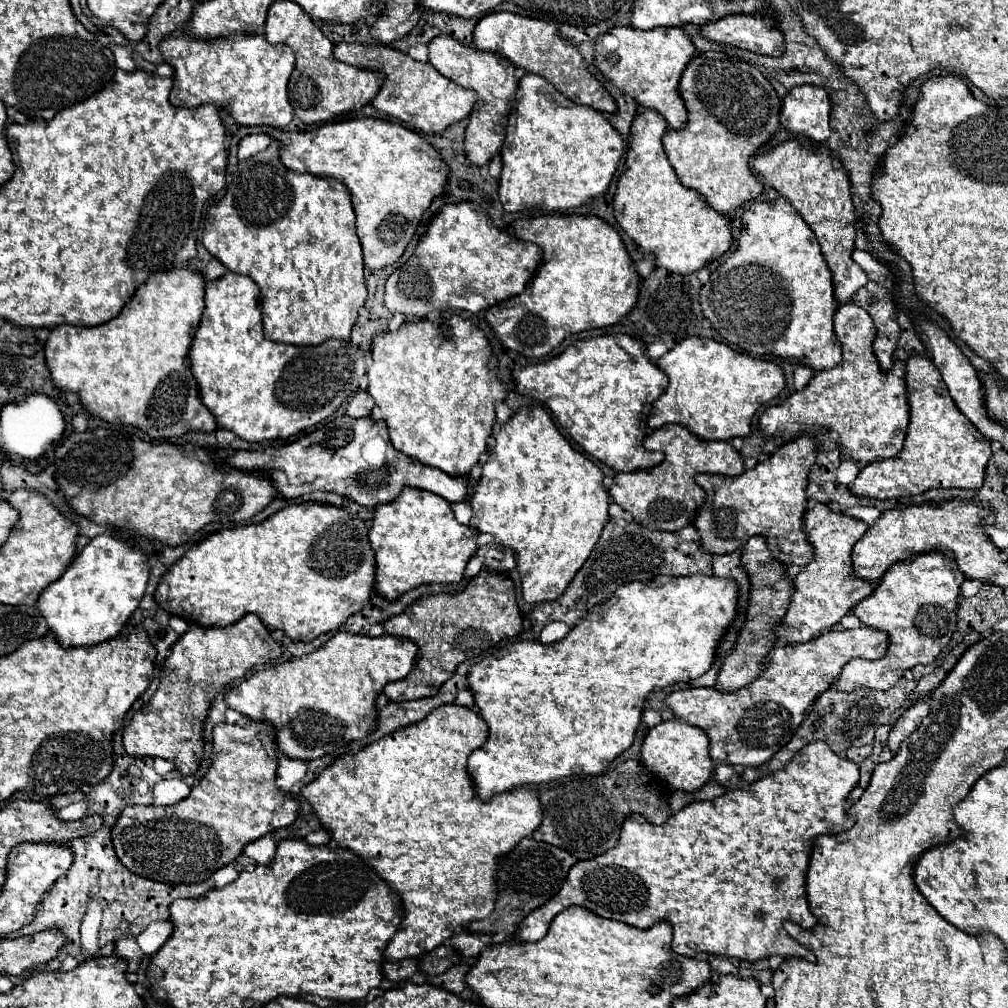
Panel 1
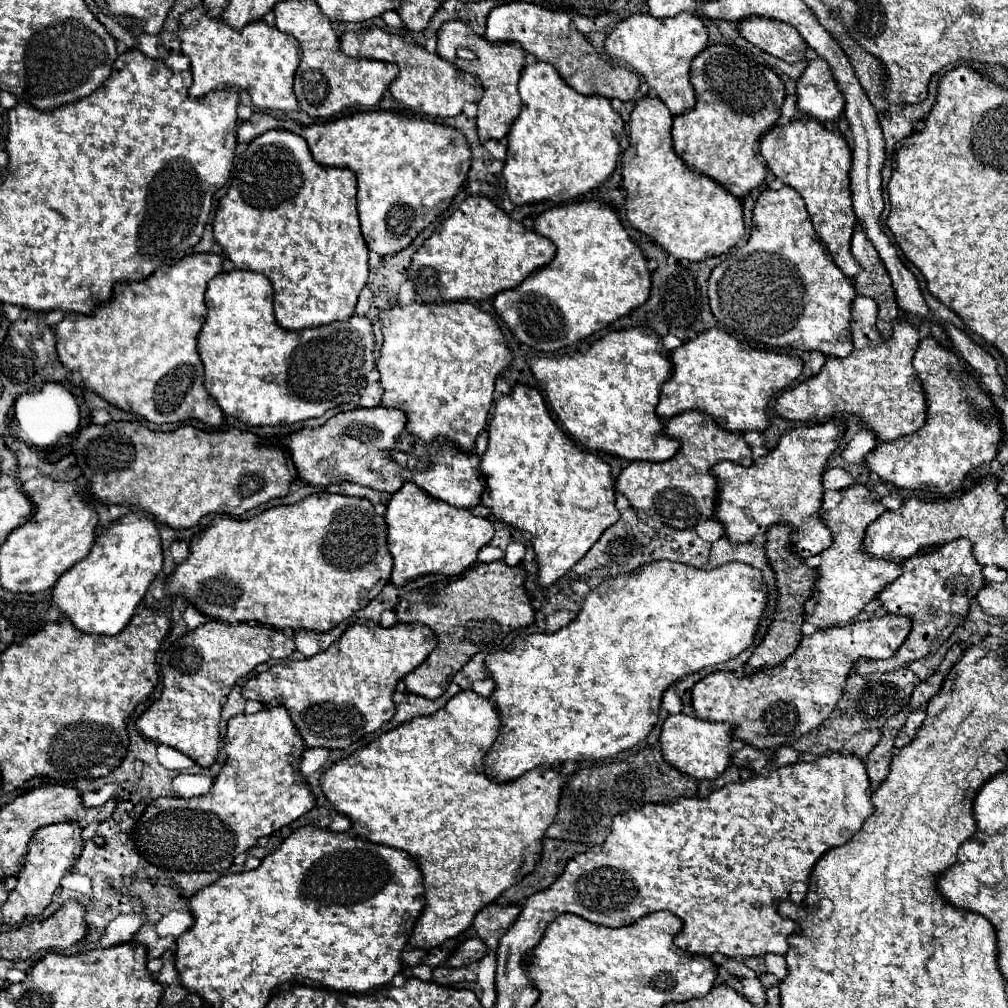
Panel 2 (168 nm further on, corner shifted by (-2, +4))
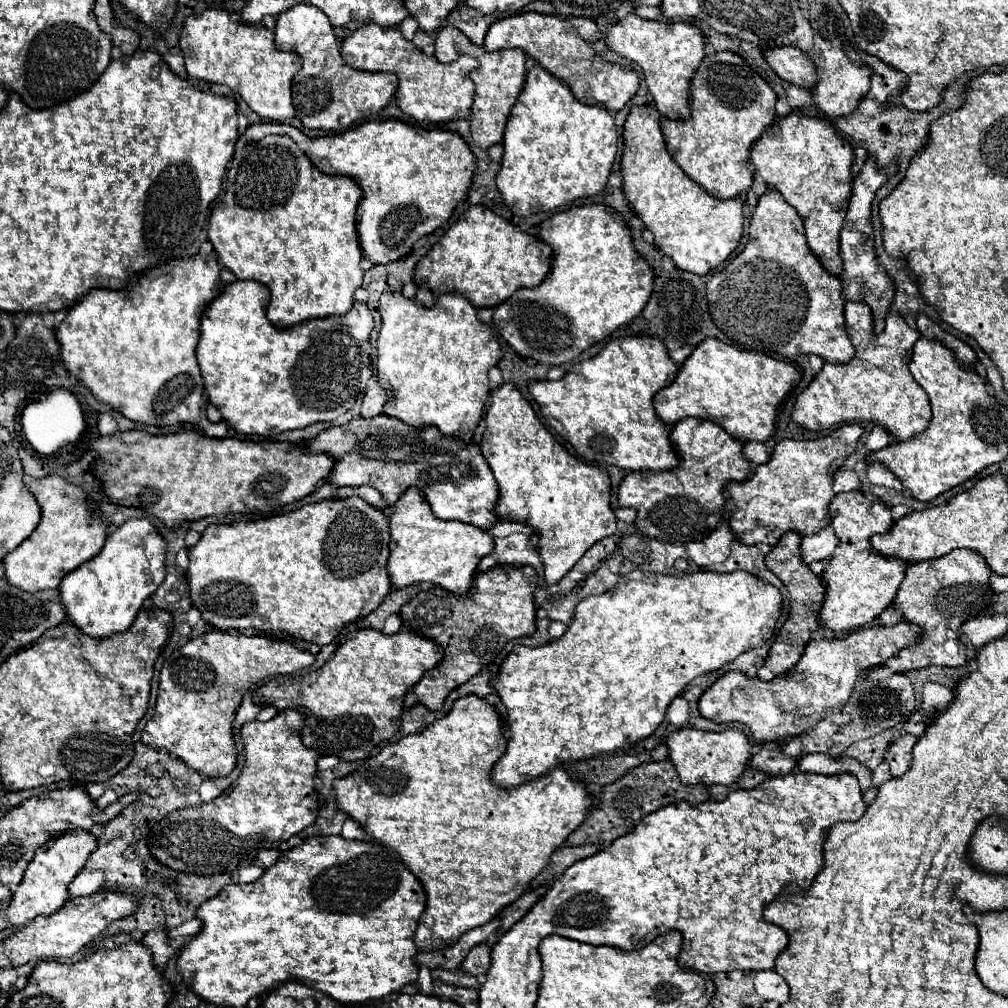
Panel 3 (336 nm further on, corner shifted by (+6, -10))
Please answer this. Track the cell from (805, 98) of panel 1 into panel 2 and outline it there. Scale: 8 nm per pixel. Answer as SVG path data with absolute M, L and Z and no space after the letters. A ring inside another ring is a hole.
M822 57L810 59L798 79L798 109L812 119L828 123L838 121L844 105L844 95L834 81L830 65Z

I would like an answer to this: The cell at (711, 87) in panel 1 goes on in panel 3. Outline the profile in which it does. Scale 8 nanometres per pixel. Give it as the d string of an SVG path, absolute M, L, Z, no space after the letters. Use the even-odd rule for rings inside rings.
M730 51L706 55L690 81L690 119L662 119L668 153L690 179L716 199L740 197L752 185L752 171L746 167L750 149L776 121L776 99L772 87L742 57Z

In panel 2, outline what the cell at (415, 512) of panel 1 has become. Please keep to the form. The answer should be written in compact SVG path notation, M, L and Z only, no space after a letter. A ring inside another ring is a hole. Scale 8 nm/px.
M406 481L398 493L388 501L388 549L394 559L392 583L406 585L408 581L438 573L438 575L462 575L476 563L478 551L494 537L494 521L488 517L472 515L470 509L452 507L440 499L432 499L426 491Z

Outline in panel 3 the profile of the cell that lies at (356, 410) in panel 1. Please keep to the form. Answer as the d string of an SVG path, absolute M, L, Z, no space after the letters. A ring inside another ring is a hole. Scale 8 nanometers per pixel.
M380 385L368 389L366 395L364 395L364 401L362 401L362 407L360 407L360 417L380 415L386 399L388 399L388 395L386 395L386 391Z

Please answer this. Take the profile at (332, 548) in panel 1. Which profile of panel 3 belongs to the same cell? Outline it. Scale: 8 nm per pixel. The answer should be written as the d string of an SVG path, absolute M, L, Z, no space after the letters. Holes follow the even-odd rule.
M348 497L348 499L340 499L340 501L328 499L328 501L304 505L304 507L296 509L296 511L290 511L290 513L284 513L284 515L258 519L258 521L250 521L250 523L208 525L206 531L202 533L200 541L194 547L188 549L190 567L186 571L186 579L188 579L188 587L190 587L192 607L196 607L202 613L202 619L208 625L212 625L212 627L216 627L220 631L228 631L228 629L236 629L236 631L244 631L244 629L286 631L292 637L298 637L298 639L304 639L304 641L316 643L316 645L328 645L328 643L332 643L338 637L338 633L342 631L344 625L368 615L390 593L390 579L388 579L388 571L386 571L386 561L388 561L388 555L390 555L388 541L390 541L390 533L388 533L386 515L382 511L374 509L372 505L368 505L360 497Z

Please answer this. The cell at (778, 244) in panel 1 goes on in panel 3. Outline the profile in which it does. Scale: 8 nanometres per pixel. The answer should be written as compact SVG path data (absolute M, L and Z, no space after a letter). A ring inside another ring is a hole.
M778 191L766 193L758 199L750 221L750 241L726 269L710 277L706 283L706 299L716 327L720 327L730 341L744 349L762 351L764 355L772 357L818 355L828 363L848 363L854 357L854 347L844 325L840 279L832 277L810 251L798 211L788 205Z

